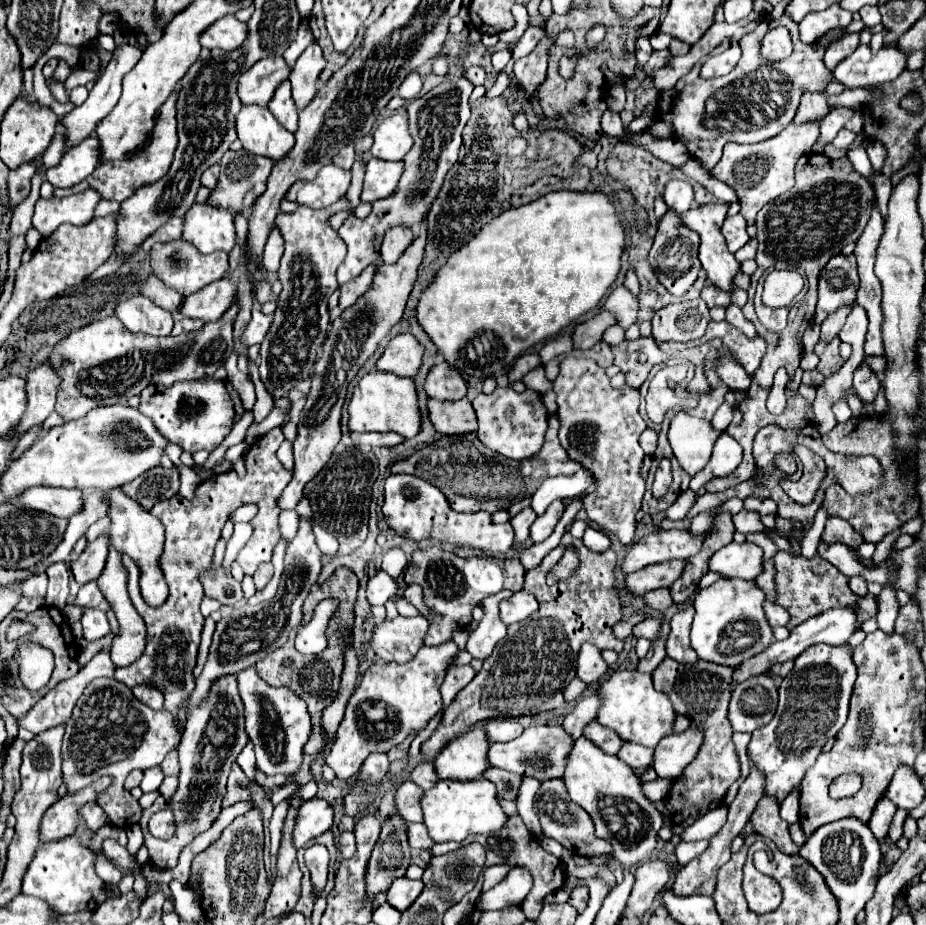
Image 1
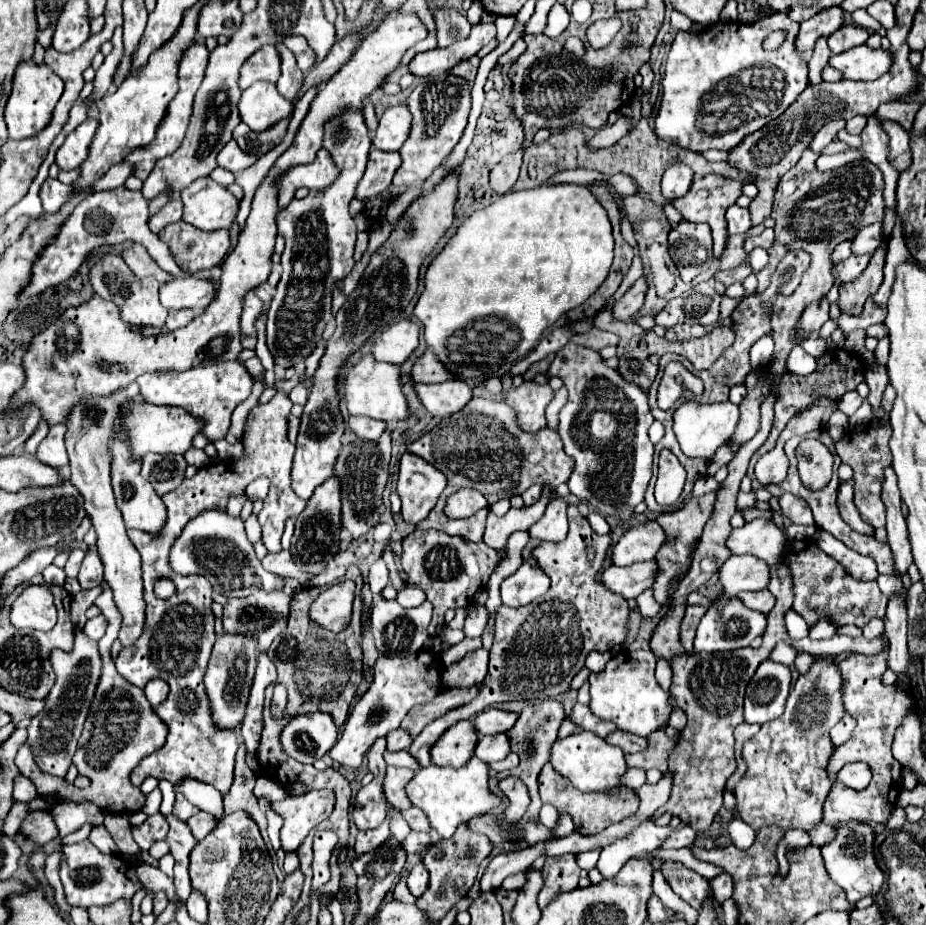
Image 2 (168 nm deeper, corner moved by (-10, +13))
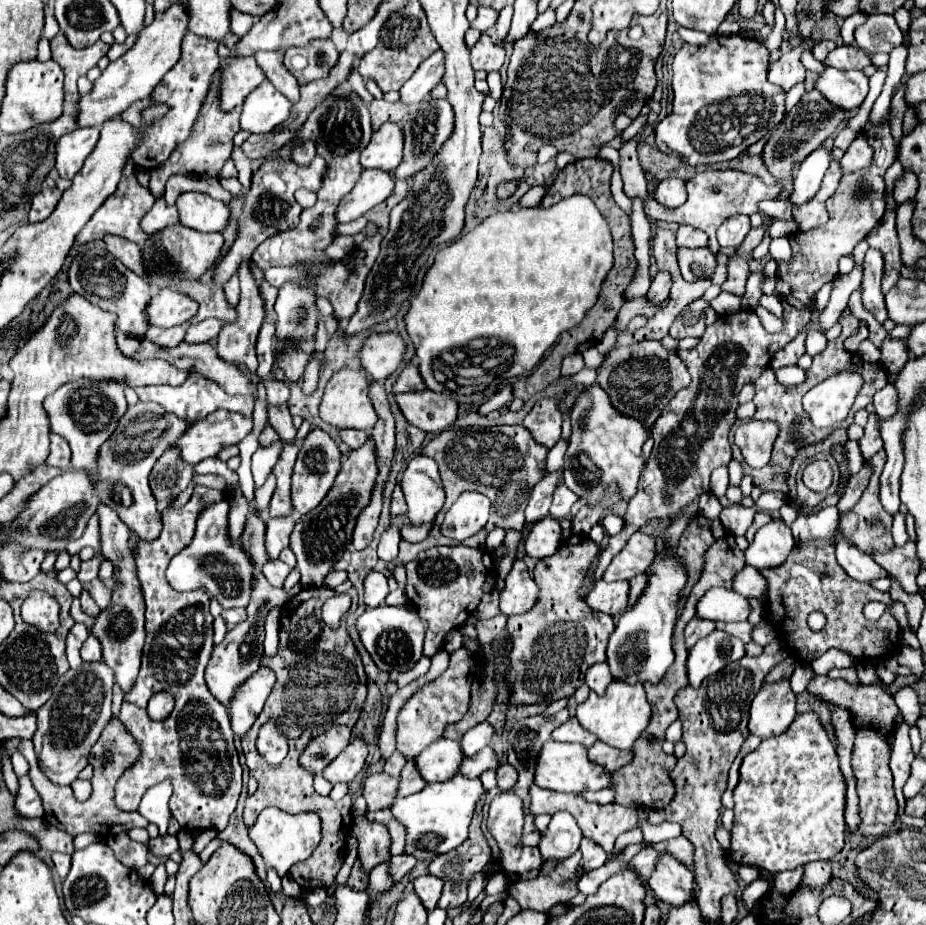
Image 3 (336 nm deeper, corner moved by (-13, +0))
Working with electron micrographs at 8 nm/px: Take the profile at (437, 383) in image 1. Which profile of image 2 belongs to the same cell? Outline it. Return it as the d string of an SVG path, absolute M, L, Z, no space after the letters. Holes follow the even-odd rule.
M426 349L420 359L416 359L410 377L414 383L442 383L454 379L454 375L446 371L446 367L434 357L430 349Z

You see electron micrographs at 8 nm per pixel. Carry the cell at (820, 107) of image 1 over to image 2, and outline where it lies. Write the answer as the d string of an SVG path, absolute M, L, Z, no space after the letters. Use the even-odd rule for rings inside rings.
M820 37L820 39L816 41L814 55L812 55L810 63L808 63L808 71L810 71L810 81L812 81L812 83L822 81L820 73L822 73L822 69L828 65L830 55L832 55L832 51L830 51L828 45L826 45L826 37Z

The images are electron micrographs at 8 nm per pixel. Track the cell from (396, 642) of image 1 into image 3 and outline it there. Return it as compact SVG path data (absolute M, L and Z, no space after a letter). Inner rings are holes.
M377 606L359 616L357 630L363 646L383 672L407 672L423 656L423 638L427 632L427 620L419 618L415 610L397 606Z

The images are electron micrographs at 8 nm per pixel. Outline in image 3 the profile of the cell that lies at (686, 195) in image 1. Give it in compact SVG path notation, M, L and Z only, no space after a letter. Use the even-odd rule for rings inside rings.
M665 178L655 188L655 200L667 208L677 208L687 200L685 182L681 178Z

